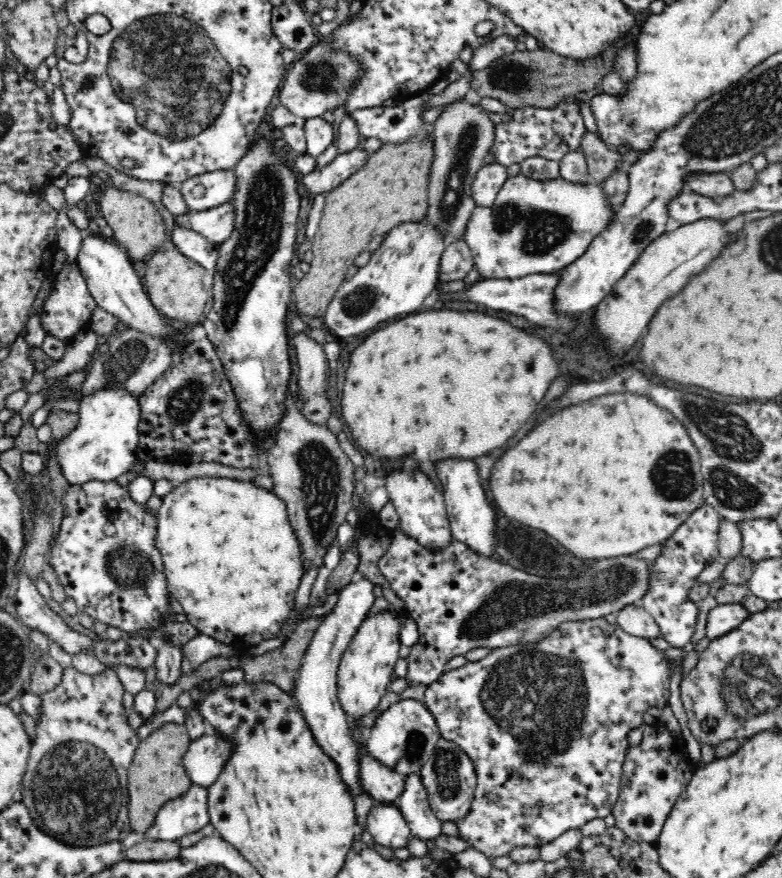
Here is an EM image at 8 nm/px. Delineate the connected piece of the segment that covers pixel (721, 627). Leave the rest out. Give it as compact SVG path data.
M723 604L709 610L705 624L705 636L711 641L724 636L734 630L749 612L744 606L738 604Z

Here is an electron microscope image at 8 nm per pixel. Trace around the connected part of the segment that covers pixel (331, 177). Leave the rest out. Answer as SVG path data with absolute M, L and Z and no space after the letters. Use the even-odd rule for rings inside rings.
M362 148L344 154L335 153L332 162L328 162L322 168L315 168L310 174L299 179L304 197L314 199L316 196L322 196L324 192L330 192L348 176L352 176L358 168L362 168L368 156L370 153Z

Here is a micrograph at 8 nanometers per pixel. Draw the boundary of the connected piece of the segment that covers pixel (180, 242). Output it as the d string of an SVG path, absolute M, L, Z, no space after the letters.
M174 227L170 240L182 252L182 255L204 268L214 270L219 255L218 246L215 243L209 242L193 230L182 227Z

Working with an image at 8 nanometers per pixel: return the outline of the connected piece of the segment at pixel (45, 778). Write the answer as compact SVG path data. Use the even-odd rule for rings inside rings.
M70 666L63 669L58 686L38 694L40 717L36 721L28 768L20 784L22 796L18 796L18 800L28 807L30 817L40 831L70 847L122 842L132 832L127 774L141 738L129 725L129 713L123 703L125 692L119 678L110 670L83 674Z

